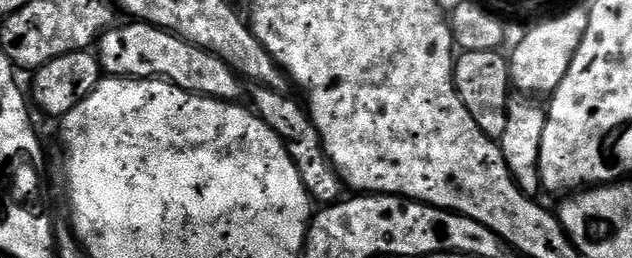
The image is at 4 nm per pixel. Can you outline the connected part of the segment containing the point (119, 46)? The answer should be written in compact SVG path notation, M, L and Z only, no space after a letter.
M126 21L123 27L109 27L98 37L96 54L103 72L110 77L166 79L180 89L193 91L195 95L207 95L213 99L227 101L238 101L243 98L243 80L220 57L151 23Z

